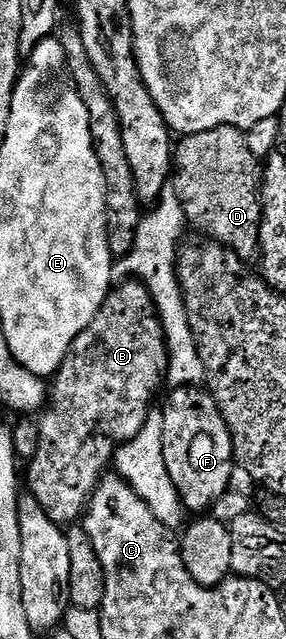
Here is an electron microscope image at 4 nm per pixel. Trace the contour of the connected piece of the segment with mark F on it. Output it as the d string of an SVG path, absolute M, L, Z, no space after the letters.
M201 386L175 387L169 393L166 408L160 411L164 421L164 465L168 469L168 477L172 477L172 485L176 485L183 508L190 513L202 513L205 507L213 508L218 499L231 490L230 478L236 474L232 437L218 402L209 390Z

